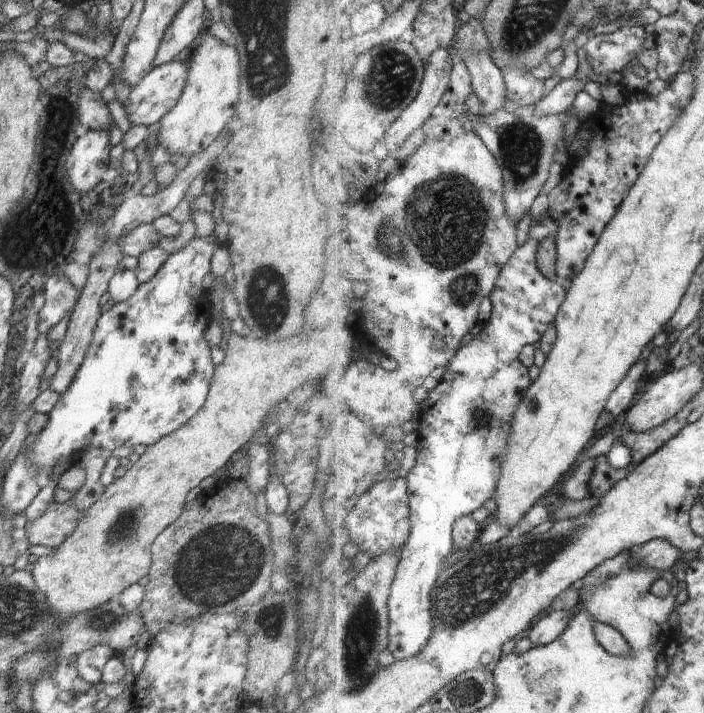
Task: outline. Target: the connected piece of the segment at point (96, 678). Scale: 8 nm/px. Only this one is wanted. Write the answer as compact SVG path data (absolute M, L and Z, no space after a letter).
M108 643L97 644L94 648L81 652L76 656L79 677L99 687L102 684L103 668L113 656L114 652Z

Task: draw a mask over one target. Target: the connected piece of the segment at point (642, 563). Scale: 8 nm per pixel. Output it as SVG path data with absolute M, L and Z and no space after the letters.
M656 539L650 541L648 545L638 545L631 552L633 567L652 567L659 571L675 570L679 562L679 550L666 539Z

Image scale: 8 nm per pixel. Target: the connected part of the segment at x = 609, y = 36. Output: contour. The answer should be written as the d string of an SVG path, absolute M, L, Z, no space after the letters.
M623 26L615 33L604 33L585 43L587 58L594 74L621 71L638 59L644 48L647 28Z

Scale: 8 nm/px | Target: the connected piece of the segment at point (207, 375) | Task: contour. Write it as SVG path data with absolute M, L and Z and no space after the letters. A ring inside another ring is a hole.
M216 234L194 237L182 250L171 254L152 280L139 285L128 300L116 303L99 316L90 346L72 384L59 396L48 414L47 425L32 444L30 460L38 476L46 473L52 479L56 467L64 463L71 466L88 447L113 451L120 446L153 445L184 426L204 406L215 364L211 346L205 339L205 330L213 321L212 303L201 282L210 272L210 259L217 244Z

